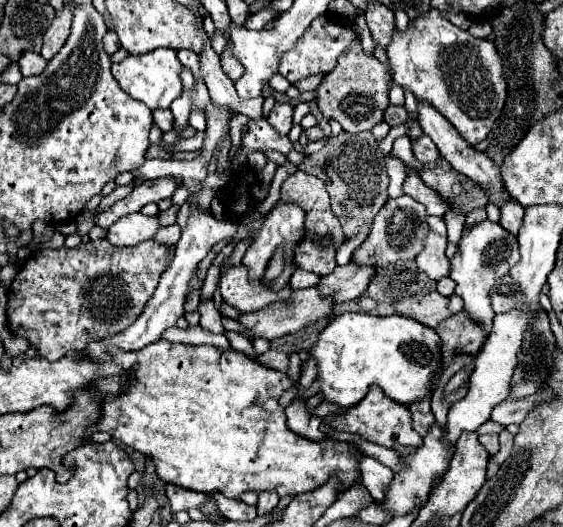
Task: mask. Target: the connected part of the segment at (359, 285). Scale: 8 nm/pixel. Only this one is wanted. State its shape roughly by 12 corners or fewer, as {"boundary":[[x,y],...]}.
{"boundary":[[348,263],[324,275],[322,295],[334,291],[334,303],[364,295],[374,267]]}

